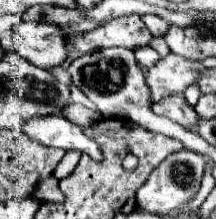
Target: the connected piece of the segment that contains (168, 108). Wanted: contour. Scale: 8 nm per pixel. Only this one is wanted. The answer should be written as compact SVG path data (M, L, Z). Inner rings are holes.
M163 98L161 102L153 104L152 110L157 116L167 116L169 120L181 124L185 130L197 130L197 112L181 98Z

